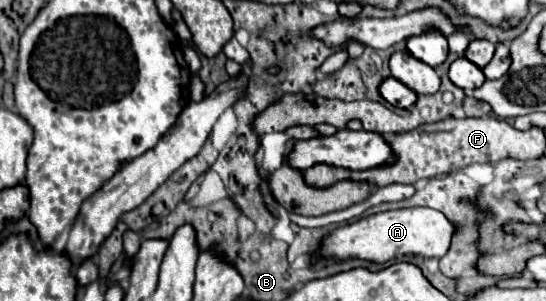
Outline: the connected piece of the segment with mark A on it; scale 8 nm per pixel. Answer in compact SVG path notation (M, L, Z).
M412 207L412 209L396 209L376 213L344 227L332 231L320 247L320 257L334 257L334 259L370 259L370 261L390 261L396 255L422 255L422 257L444 257L450 249L452 235L456 233L454 223L436 209L430 207Z

